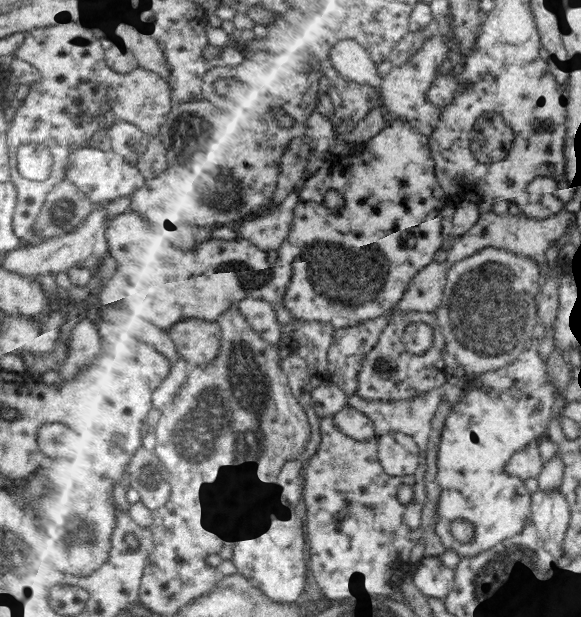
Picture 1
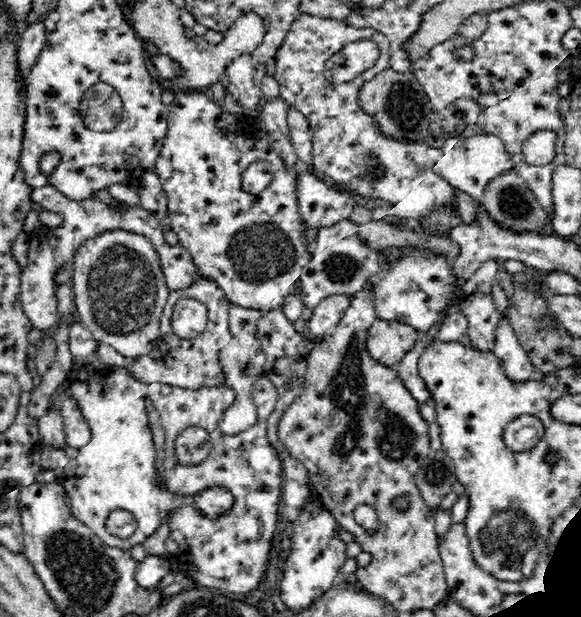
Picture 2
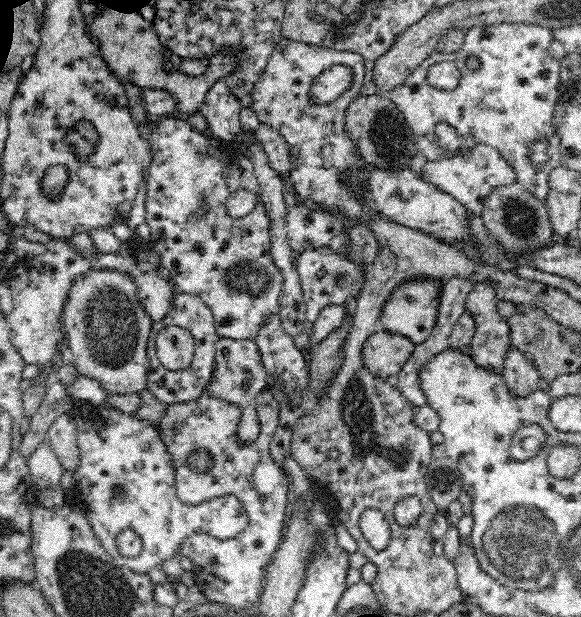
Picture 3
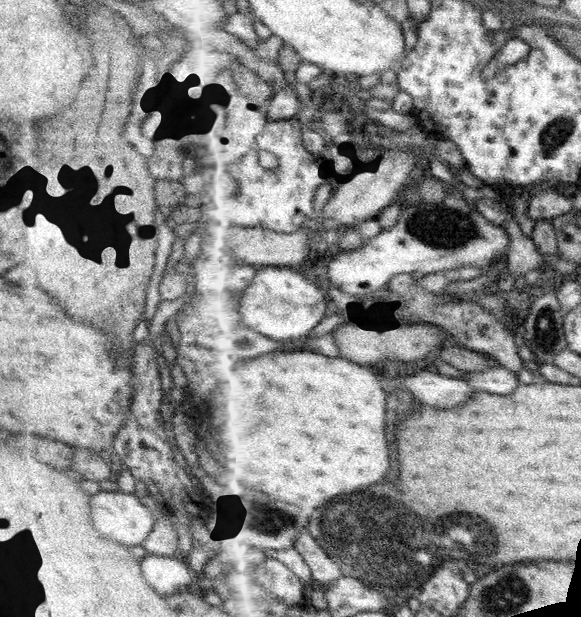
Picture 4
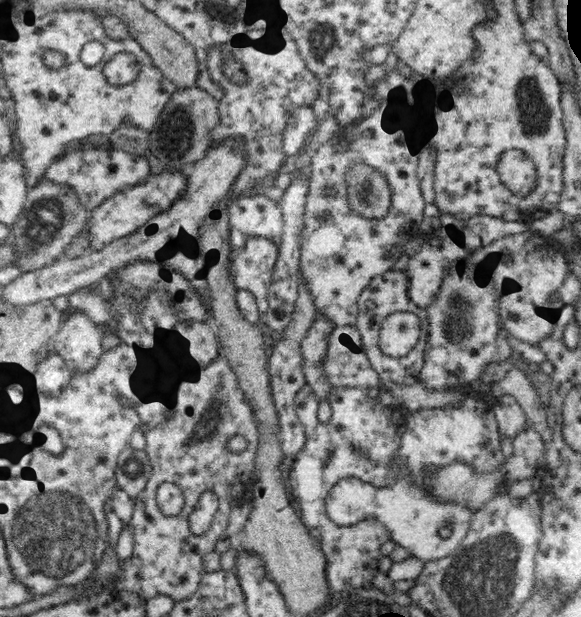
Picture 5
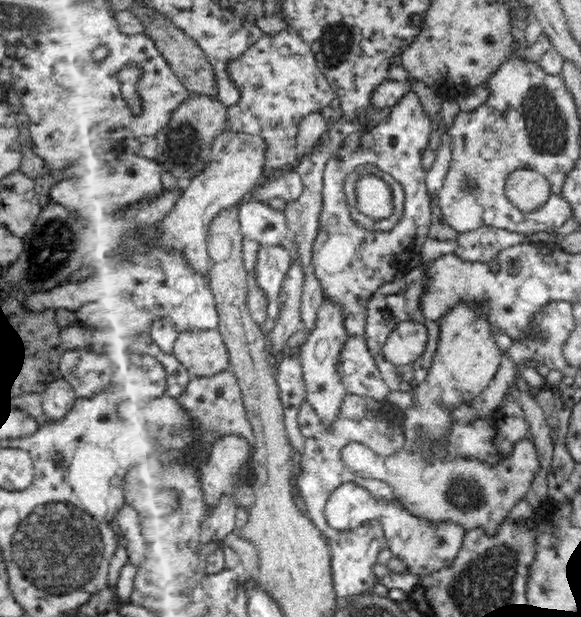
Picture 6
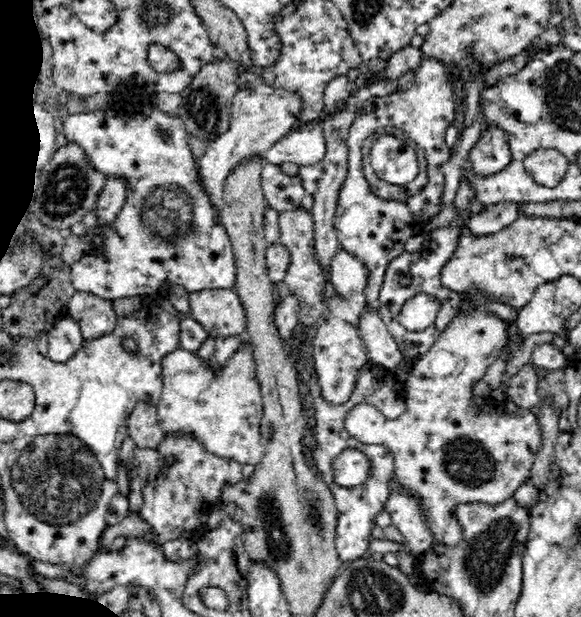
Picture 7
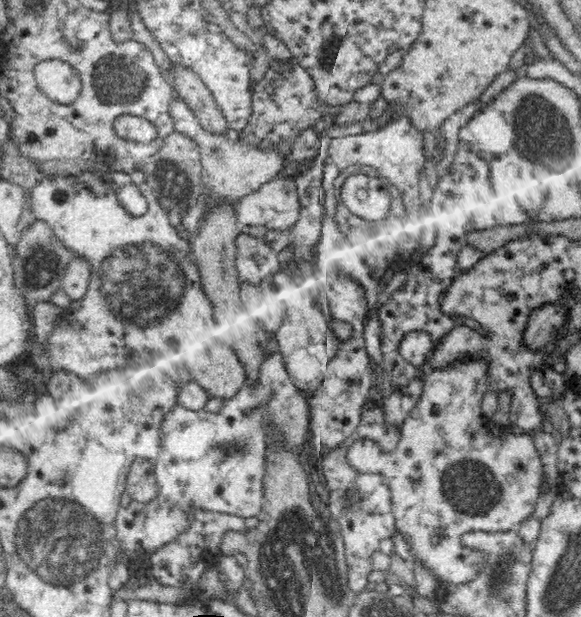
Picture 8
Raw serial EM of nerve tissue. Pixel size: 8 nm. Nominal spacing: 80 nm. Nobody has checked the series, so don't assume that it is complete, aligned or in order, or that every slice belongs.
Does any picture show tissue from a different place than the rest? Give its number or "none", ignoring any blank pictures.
4

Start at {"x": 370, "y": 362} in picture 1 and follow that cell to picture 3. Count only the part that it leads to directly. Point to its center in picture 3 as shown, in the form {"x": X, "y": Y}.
{"x": 171, "y": 387}

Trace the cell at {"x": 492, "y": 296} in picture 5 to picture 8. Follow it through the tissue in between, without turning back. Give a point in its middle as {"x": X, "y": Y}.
{"x": 446, "y": 478}

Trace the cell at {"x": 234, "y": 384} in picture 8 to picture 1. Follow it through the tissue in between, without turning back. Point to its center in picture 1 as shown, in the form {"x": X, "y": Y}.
{"x": 199, "y": 341}

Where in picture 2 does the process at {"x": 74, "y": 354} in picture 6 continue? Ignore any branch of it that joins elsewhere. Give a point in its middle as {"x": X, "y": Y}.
{"x": 475, "y": 302}

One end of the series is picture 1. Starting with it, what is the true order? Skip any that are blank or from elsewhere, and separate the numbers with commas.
1, 2, 3, 5, 6, 7, 8

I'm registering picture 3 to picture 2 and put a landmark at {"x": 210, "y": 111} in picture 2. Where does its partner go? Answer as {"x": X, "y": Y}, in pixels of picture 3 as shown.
{"x": 190, "y": 140}

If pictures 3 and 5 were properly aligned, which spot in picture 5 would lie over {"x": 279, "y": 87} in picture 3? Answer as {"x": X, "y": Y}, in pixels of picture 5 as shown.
{"x": 288, "y": 74}

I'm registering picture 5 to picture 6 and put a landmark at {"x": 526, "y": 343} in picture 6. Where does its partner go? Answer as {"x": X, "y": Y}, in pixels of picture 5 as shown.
{"x": 520, "y": 333}

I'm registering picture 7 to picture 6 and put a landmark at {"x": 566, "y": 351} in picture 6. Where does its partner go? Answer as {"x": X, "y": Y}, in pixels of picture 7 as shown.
{"x": 579, "y": 326}

